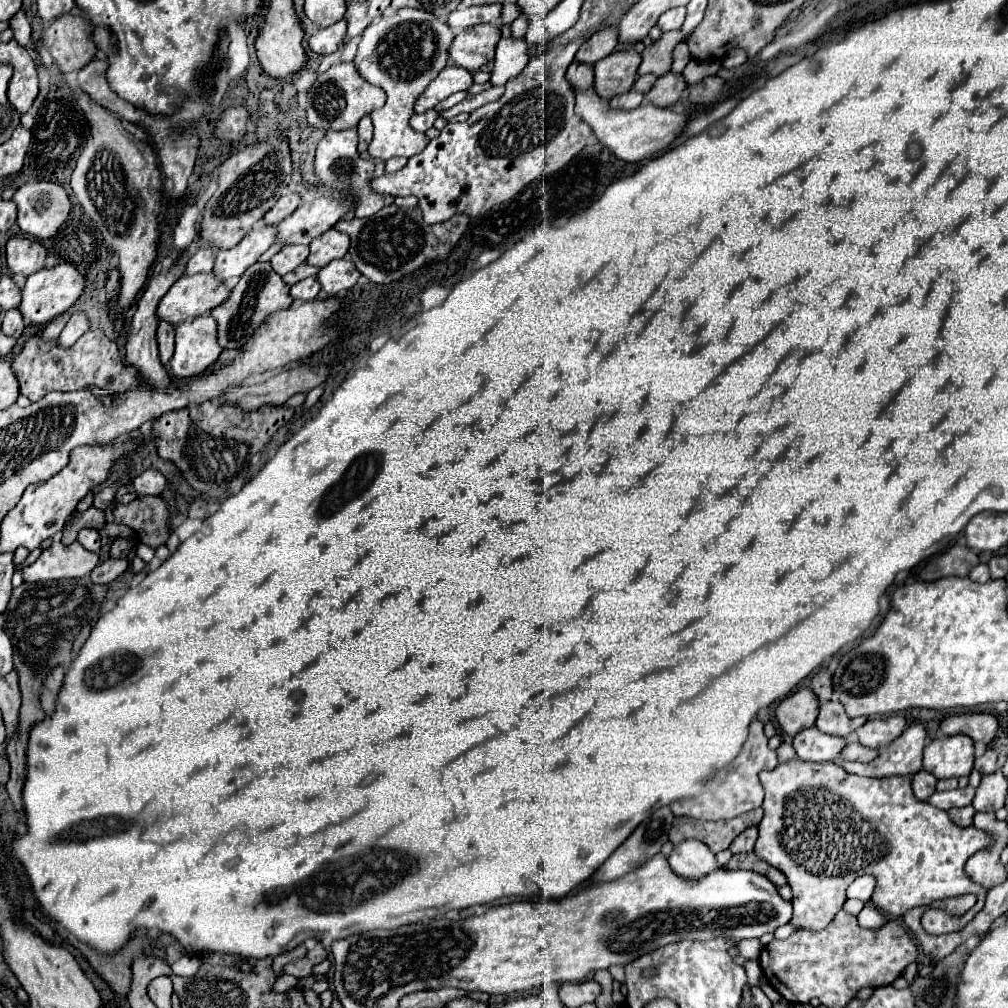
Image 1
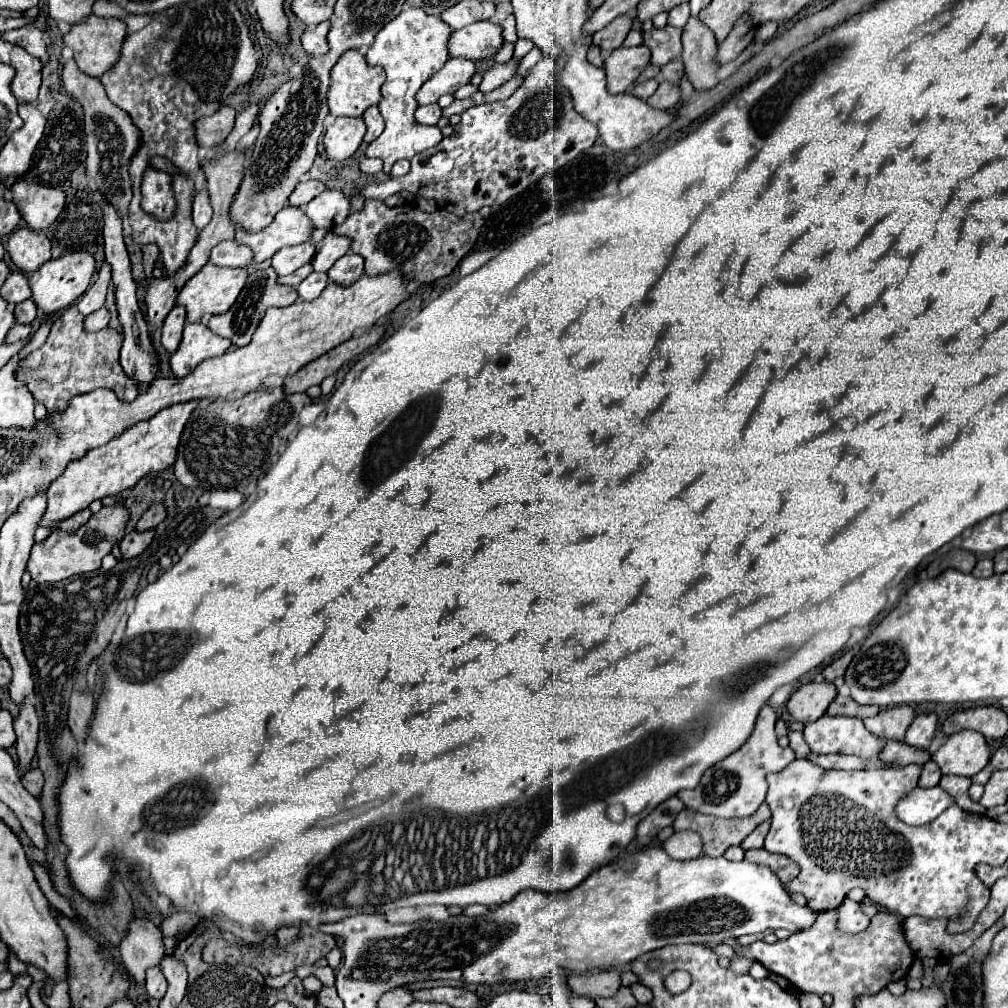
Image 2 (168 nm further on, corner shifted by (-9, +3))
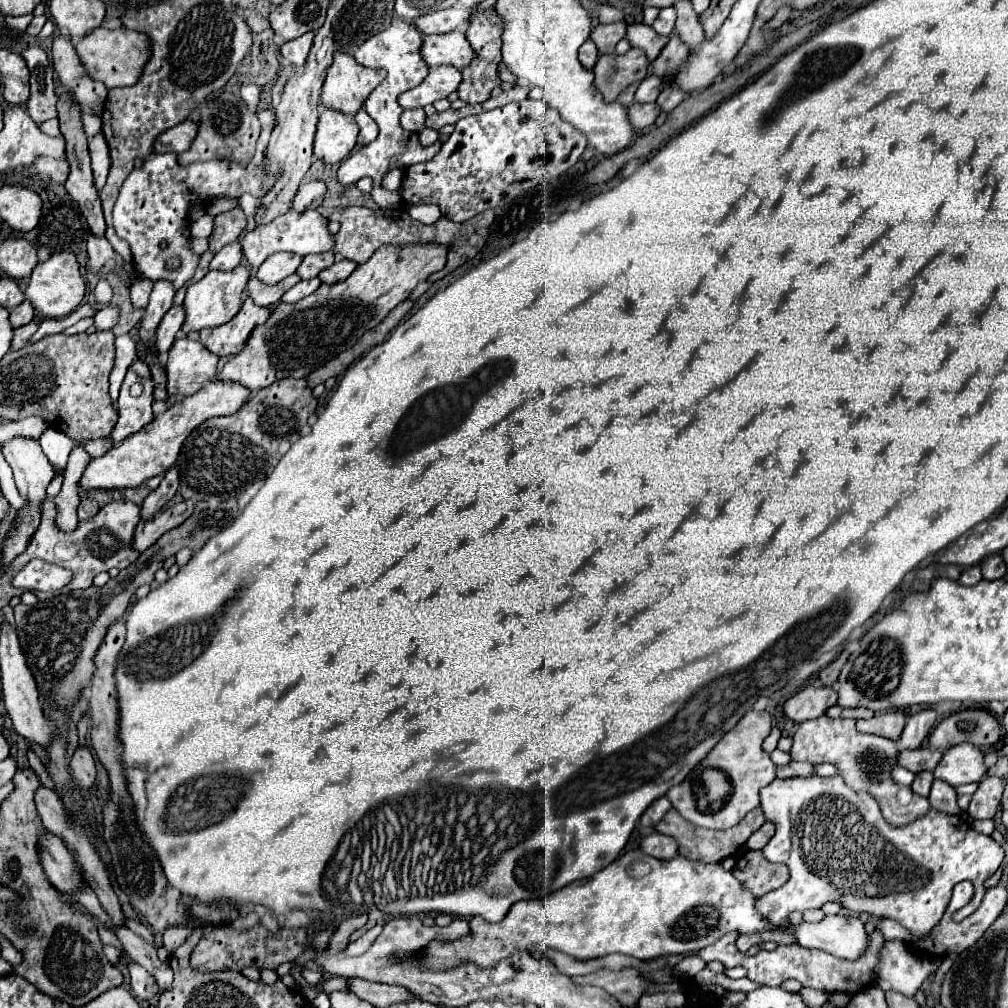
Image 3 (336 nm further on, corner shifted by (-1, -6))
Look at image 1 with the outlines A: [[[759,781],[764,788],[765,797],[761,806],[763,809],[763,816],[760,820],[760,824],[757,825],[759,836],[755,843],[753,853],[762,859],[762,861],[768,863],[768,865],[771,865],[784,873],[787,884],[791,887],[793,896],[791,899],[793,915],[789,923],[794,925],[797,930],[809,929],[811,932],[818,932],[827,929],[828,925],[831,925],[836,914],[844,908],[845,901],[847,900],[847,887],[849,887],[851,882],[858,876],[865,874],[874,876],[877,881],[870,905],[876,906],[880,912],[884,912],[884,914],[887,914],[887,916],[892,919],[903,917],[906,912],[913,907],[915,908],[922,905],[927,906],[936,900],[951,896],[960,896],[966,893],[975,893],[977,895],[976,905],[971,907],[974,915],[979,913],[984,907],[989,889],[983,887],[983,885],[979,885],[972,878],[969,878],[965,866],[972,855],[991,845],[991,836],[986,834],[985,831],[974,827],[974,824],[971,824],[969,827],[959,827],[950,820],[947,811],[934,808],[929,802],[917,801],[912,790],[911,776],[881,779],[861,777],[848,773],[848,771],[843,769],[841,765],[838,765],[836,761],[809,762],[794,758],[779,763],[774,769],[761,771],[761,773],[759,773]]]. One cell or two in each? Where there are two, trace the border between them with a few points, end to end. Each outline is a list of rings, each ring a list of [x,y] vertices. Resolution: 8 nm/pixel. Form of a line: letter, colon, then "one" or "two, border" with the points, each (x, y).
A: one

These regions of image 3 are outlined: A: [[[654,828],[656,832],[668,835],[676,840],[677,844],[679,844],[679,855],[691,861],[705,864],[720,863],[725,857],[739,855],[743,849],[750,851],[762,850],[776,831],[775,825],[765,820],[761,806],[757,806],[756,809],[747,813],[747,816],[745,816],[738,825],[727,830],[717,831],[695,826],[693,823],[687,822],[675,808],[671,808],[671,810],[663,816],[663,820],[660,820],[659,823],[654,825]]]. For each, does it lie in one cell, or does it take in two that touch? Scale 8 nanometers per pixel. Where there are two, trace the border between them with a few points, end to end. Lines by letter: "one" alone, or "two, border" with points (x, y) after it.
A: two, border (766, 820), (744, 843), (745, 848)

